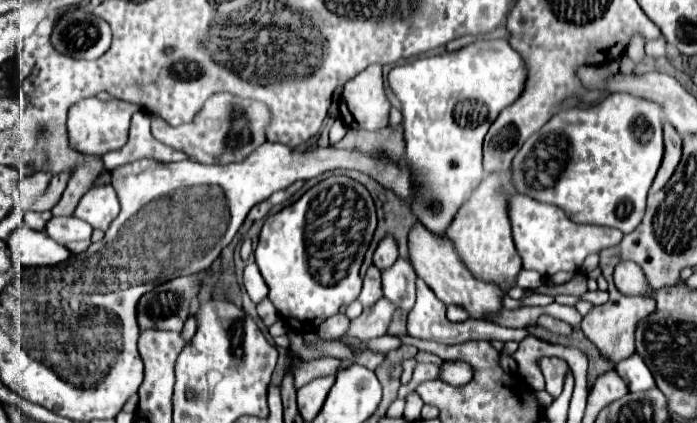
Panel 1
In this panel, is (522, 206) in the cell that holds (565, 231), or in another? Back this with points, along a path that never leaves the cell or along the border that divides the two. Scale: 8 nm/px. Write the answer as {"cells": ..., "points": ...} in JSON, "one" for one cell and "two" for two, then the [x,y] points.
{"cells":"one","points":[[566,236],[550,251],[529,228]]}

